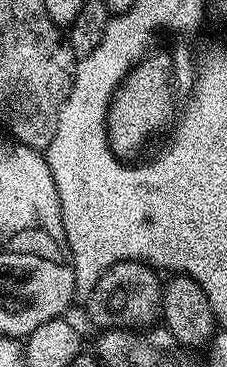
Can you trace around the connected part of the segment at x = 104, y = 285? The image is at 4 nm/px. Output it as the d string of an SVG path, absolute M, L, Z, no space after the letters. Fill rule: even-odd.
M117 262L100 276L96 288L88 295L90 302L86 310L90 313L92 321L98 325L98 328L145 328L159 321L162 313L162 287L163 283L158 282L155 267L146 265L145 262Z

